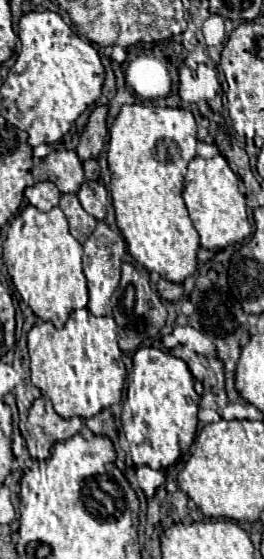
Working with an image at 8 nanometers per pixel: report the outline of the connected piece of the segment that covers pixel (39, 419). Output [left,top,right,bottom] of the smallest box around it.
[27,396,83,458]

